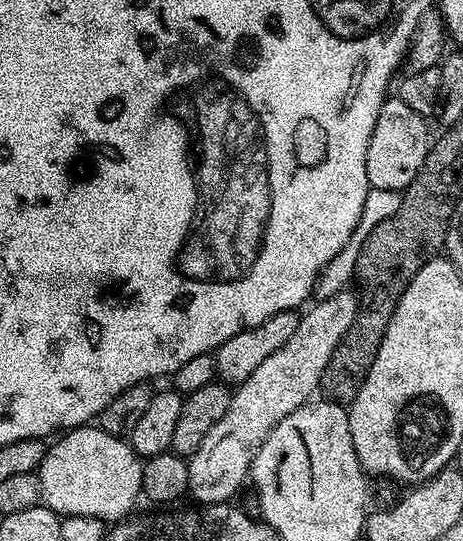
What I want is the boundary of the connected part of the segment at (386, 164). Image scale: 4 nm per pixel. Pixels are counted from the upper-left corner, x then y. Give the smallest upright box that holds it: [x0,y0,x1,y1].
[367,97,431,192]

